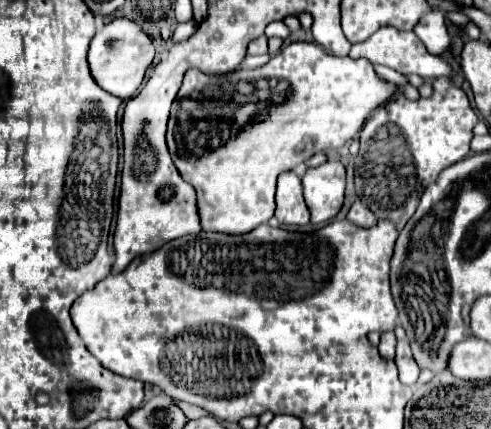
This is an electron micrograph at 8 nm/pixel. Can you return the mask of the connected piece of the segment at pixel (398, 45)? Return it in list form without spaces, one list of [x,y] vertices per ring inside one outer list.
[[[385,26],[381,30],[377,30],[371,38],[363,40],[363,42],[355,42],[351,46],[351,52],[349,52],[351,58],[367,58],[369,62],[375,62],[375,64],[383,64],[383,66],[389,66],[401,74],[419,74],[421,78],[425,80],[435,80],[435,78],[449,78],[456,86],[462,87],[465,78],[462,73],[453,72],[453,68],[449,66],[449,62],[437,54],[431,54],[423,44],[421,40],[413,34],[413,32],[405,32],[405,30],[395,30],[391,26]]]

